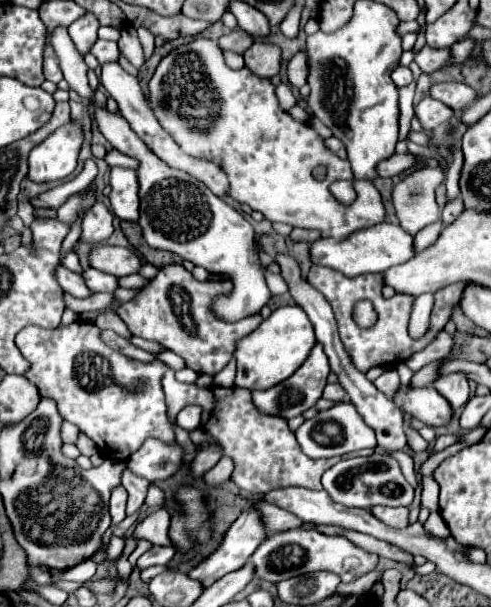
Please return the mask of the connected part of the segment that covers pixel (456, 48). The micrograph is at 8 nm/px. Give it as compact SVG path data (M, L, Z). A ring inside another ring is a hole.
M464 39L464 41L458 41L450 47L450 59L452 59L452 65L460 65L464 63L468 57L470 57L470 51L474 49L474 41L472 39Z

